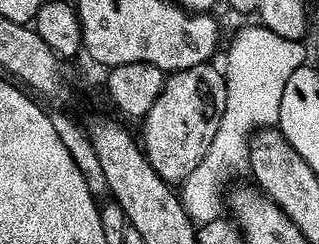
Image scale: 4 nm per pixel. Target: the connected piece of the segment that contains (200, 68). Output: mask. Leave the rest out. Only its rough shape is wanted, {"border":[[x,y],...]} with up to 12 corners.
{"border":[[214,63],[164,79],[141,117],[149,166],[172,186],[217,135],[227,81]]}

